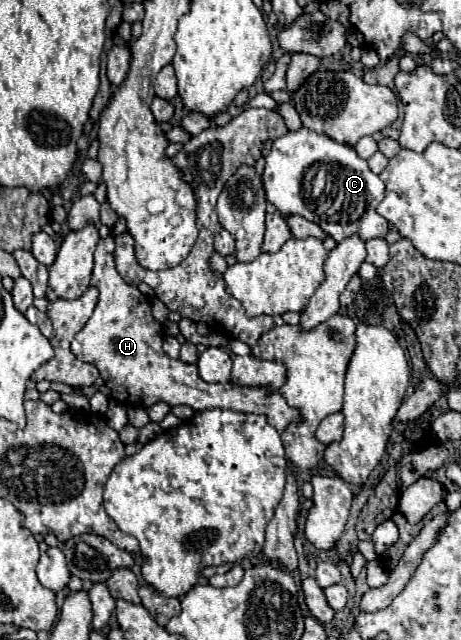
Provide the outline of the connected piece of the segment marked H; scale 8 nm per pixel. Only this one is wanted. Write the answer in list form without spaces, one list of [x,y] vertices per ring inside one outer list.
[[[105,237],[99,241],[95,251],[95,267],[91,273],[91,285],[99,289],[97,307],[87,325],[71,341],[71,351],[77,359],[93,363],[105,385],[111,389],[111,397],[121,405],[151,407],[153,403],[165,401],[171,407],[189,405],[193,411],[205,409],[231,409],[239,413],[259,413],[269,417],[279,433],[287,423],[299,419],[299,411],[289,407],[279,391],[263,391],[261,387],[239,387],[233,383],[207,383],[199,377],[197,365],[171,359],[161,349],[163,325],[151,315],[151,305],[141,291],[121,279],[113,261],[115,241]]]

